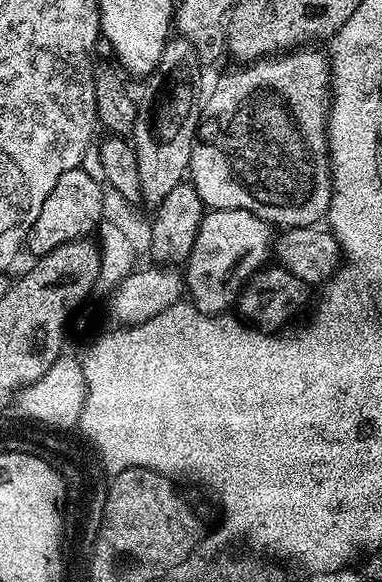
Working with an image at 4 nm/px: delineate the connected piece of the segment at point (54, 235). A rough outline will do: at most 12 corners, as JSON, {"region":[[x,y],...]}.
{"region":[[65,171],[27,232],[32,258],[82,241],[104,220],[104,186]]}

